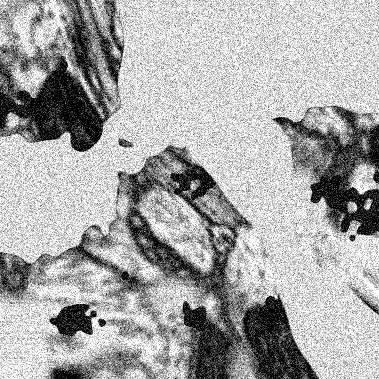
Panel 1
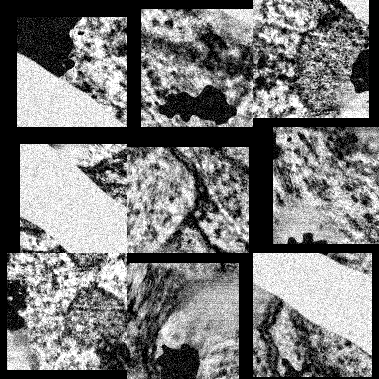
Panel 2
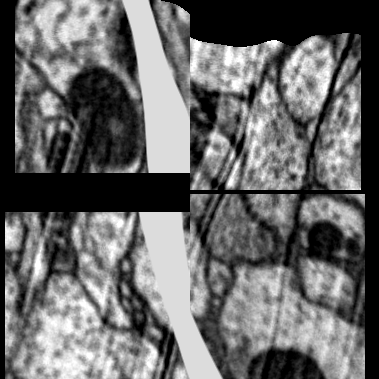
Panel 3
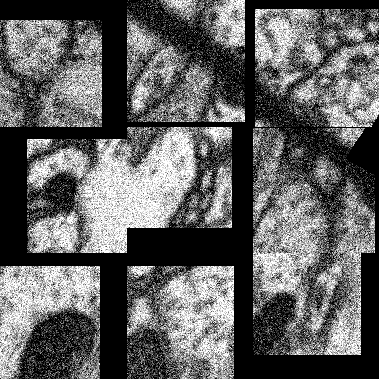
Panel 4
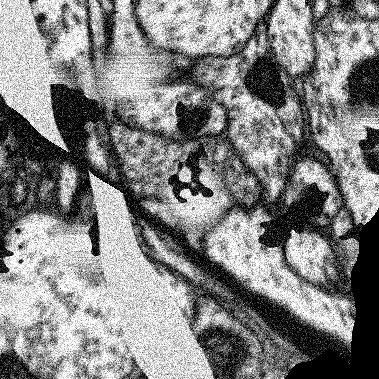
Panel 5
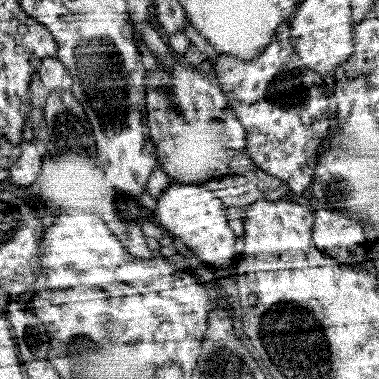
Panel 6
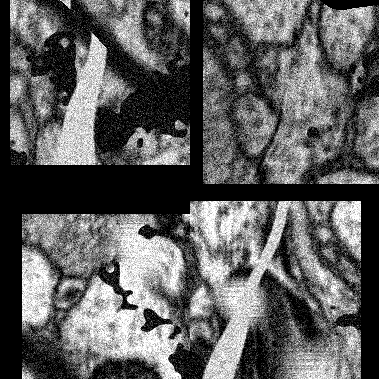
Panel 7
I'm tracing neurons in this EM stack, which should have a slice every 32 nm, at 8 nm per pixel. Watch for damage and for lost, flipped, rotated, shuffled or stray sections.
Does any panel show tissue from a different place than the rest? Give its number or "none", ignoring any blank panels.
2

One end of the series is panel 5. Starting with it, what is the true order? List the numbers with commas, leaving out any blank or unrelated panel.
5, 6, 4, 3, 1, 7

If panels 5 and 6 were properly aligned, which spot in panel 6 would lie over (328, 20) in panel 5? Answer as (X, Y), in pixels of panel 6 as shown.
(374, 15)

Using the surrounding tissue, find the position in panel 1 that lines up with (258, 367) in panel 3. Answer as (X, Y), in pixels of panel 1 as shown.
(251, 320)

